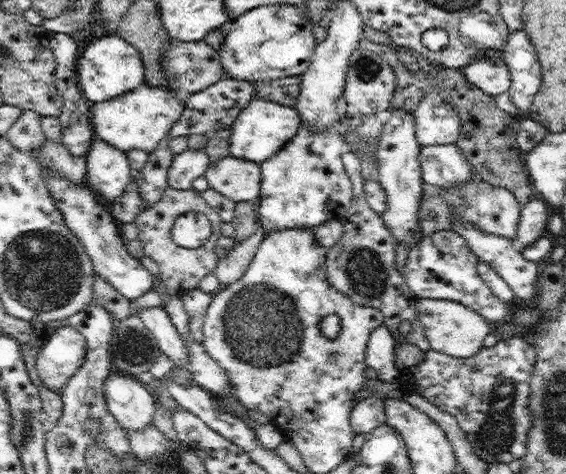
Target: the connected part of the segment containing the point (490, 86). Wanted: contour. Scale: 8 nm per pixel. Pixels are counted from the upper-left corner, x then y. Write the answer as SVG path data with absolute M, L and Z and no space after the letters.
M500 52L481 56L480 60L467 64L461 71L468 82L493 97L508 93L513 83L508 66L502 61Z

